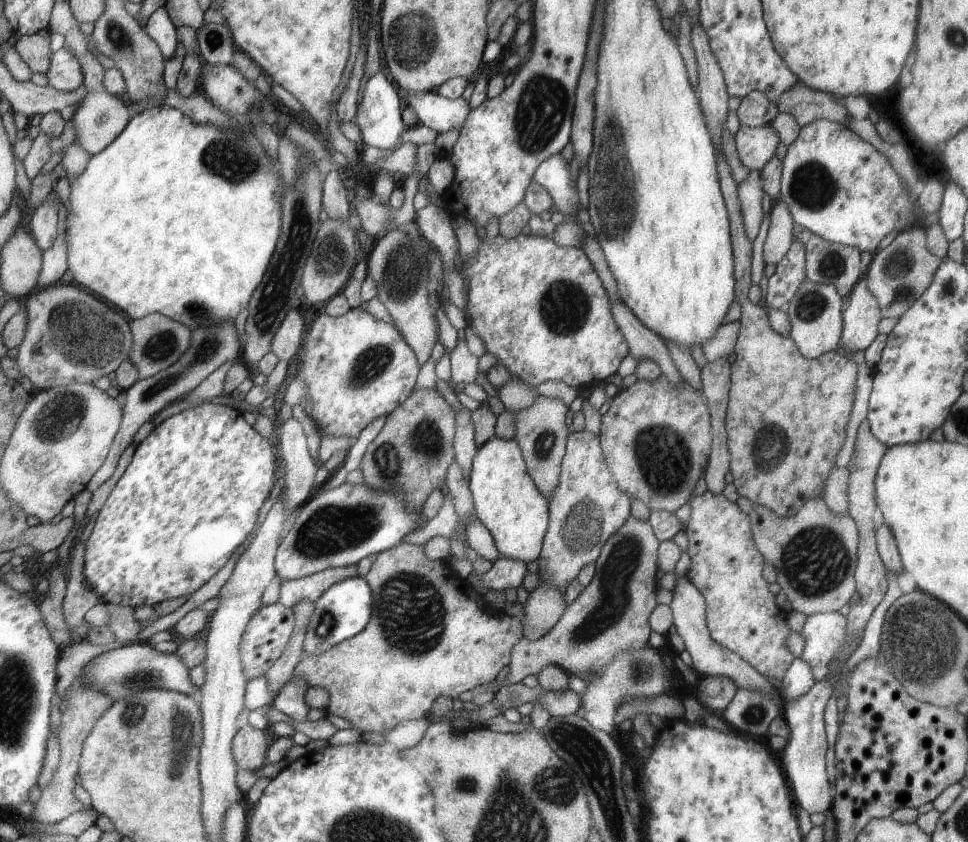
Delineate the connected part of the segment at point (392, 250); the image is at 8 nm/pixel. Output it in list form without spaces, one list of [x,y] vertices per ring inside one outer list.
[[[392,229],[376,238],[376,245],[366,258],[368,264],[366,274],[376,281],[377,297],[389,310],[392,323],[407,339],[421,365],[428,362],[433,346],[439,339],[439,330],[436,330],[436,310],[428,301],[430,288],[433,289],[429,268],[432,260],[438,255],[434,249],[429,255],[431,249],[432,245],[419,233],[408,234],[404,230]]]

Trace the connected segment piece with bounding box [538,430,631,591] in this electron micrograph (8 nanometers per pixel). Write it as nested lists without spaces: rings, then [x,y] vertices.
[[[586,430],[570,431],[570,438],[567,441],[567,454],[564,457],[559,478],[559,488],[550,498],[552,498],[550,502],[550,524],[538,560],[538,574],[539,578],[548,582],[552,588],[566,591],[570,580],[578,577],[584,566],[590,564],[590,562],[595,562],[612,534],[622,528],[622,525],[631,516],[631,498],[620,490],[619,483],[612,475],[599,435]]]

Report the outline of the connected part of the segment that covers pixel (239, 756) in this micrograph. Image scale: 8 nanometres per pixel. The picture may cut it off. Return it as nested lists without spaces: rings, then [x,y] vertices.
[[[245,725],[235,734],[232,746],[238,769],[258,770],[267,762],[268,740],[262,730]]]

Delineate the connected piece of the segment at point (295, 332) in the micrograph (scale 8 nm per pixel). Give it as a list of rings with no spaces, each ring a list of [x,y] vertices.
[[[292,310],[275,334],[271,351],[278,356],[279,360],[290,360],[300,350],[304,334],[302,318],[300,318],[298,310]]]

